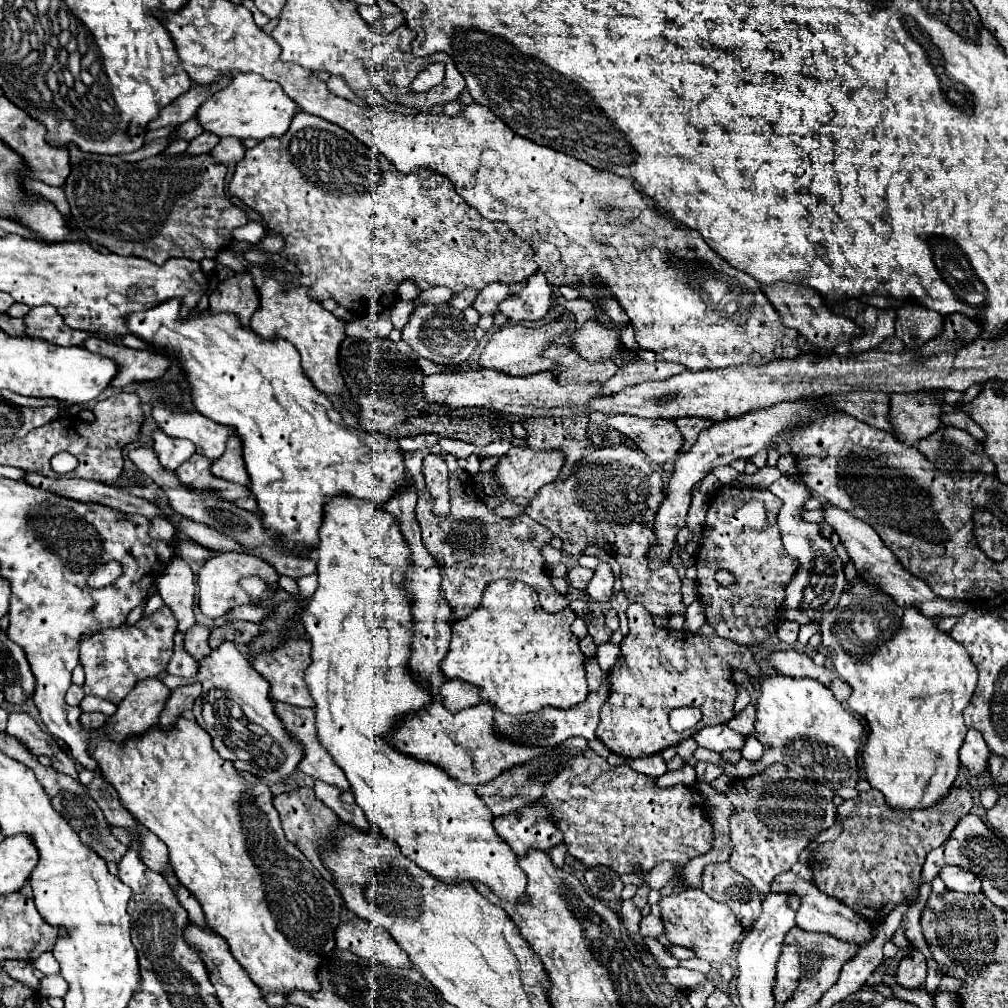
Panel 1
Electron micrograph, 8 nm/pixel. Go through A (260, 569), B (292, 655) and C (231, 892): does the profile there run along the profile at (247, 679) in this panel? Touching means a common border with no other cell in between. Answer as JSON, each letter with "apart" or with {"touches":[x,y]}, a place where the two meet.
{"A":"apart","B":{"touches":[262,677]},"C":{"touches":[223,757]}}

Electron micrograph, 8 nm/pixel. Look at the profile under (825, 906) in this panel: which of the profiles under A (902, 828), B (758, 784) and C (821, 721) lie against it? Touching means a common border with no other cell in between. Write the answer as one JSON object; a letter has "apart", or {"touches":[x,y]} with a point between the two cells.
{"A":{"touches":[845,905]},"B":{"touches":[775,877]},"C":"apart"}

